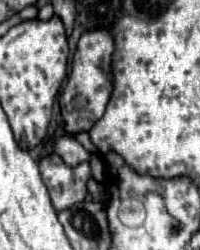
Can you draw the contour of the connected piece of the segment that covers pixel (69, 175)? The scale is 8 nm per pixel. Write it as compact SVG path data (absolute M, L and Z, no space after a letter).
M49 155L41 159L39 171L57 211L81 203L87 197L87 179L91 175L89 163L81 163L79 167L71 169L59 155Z

